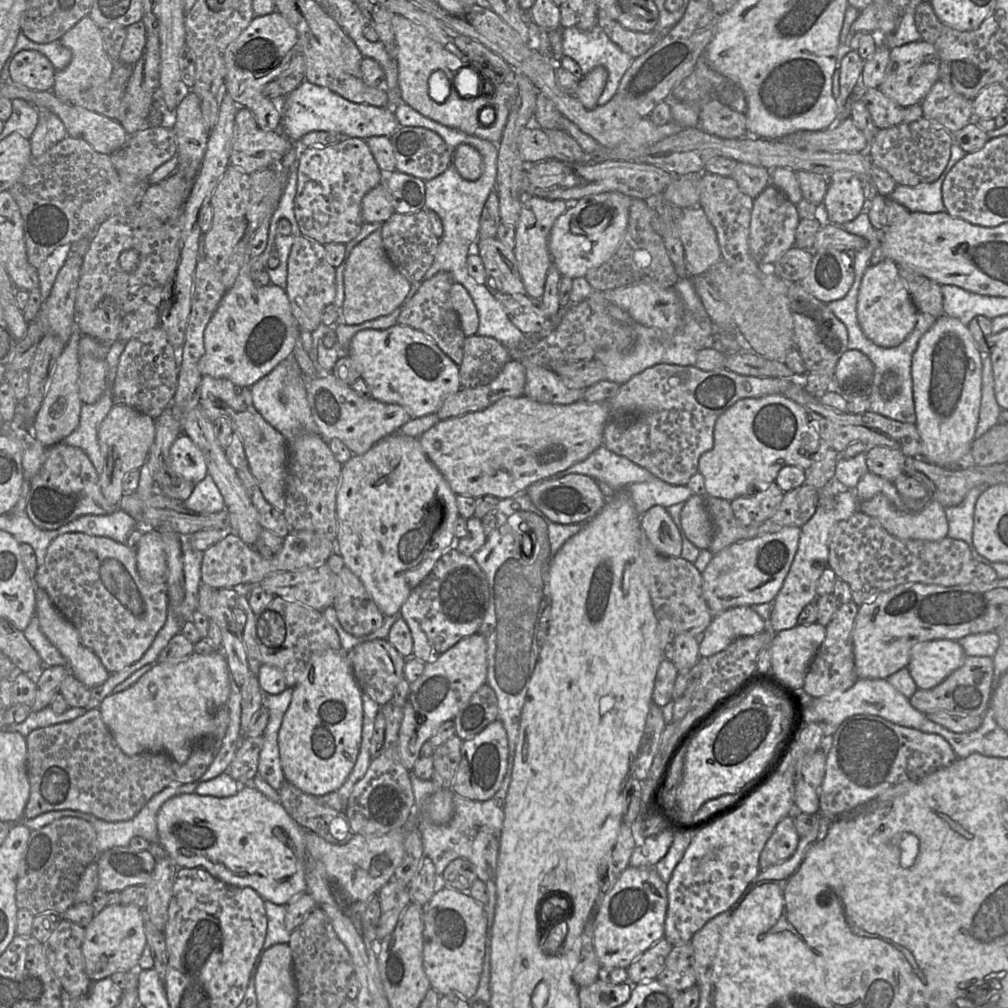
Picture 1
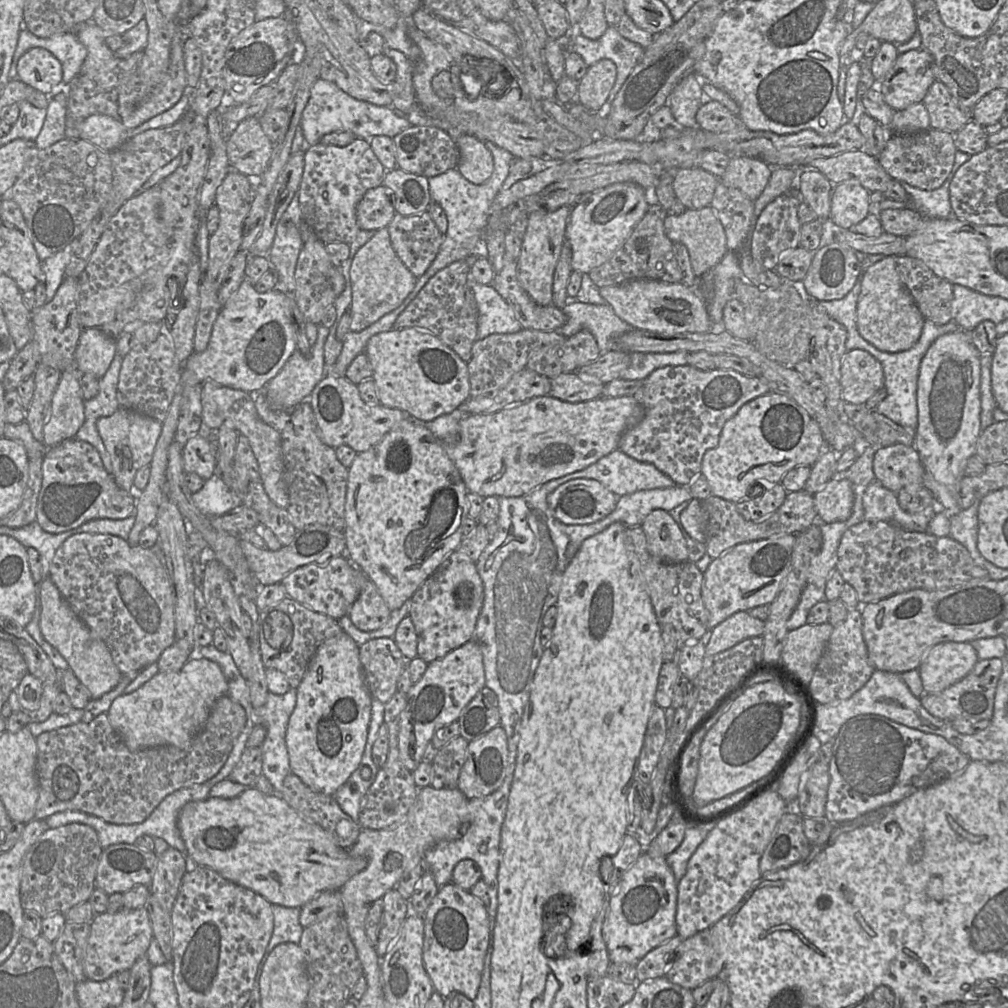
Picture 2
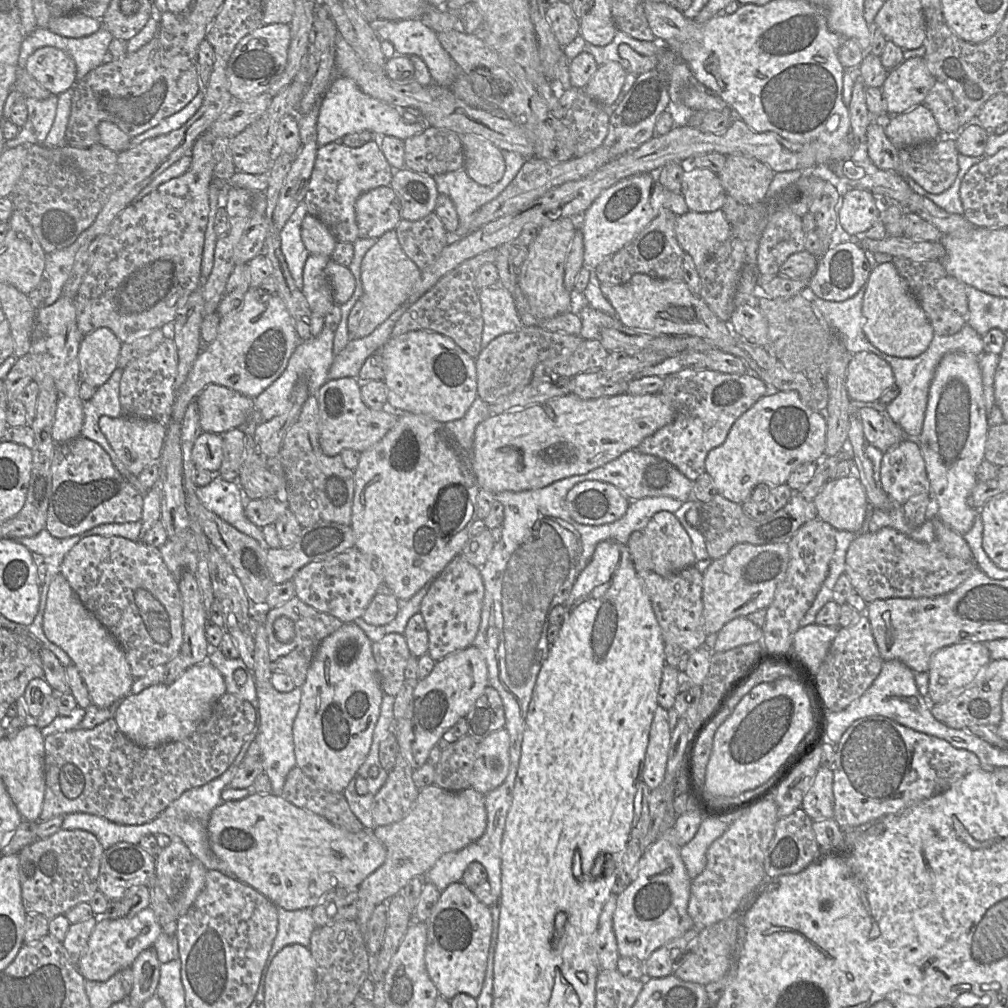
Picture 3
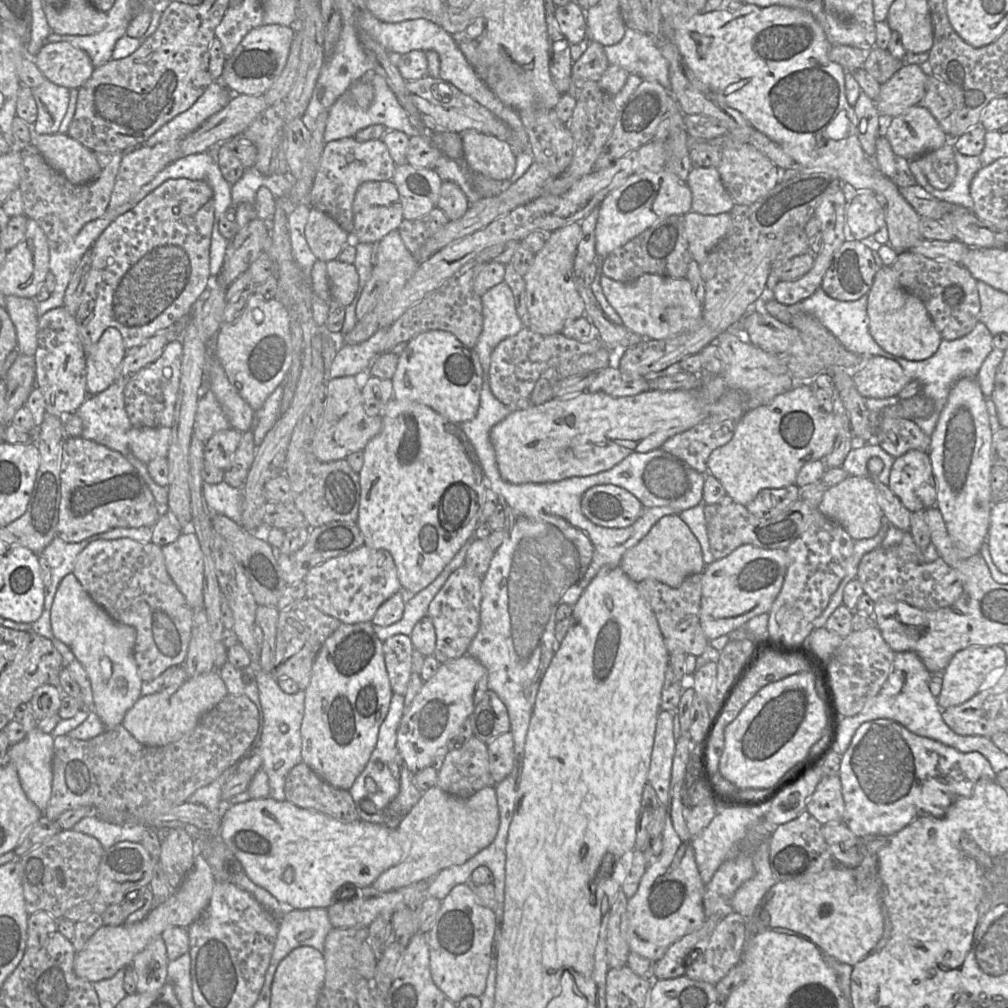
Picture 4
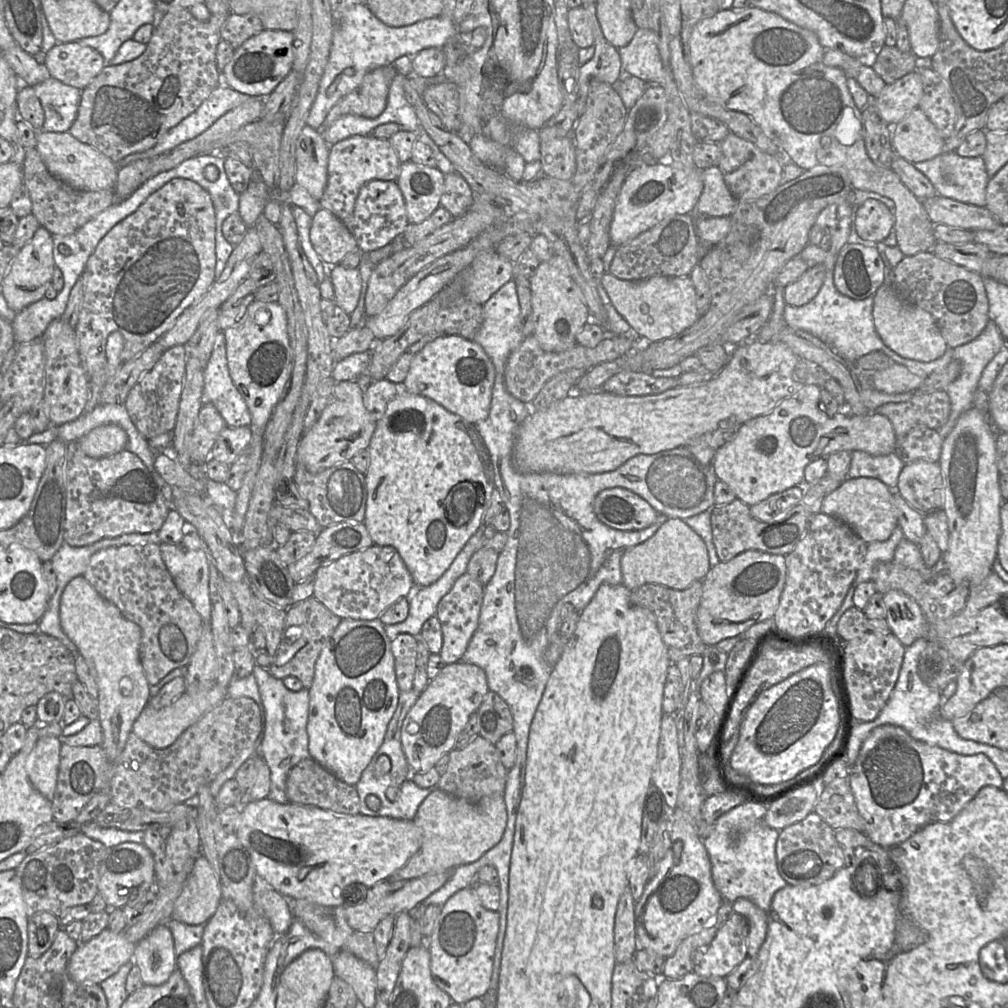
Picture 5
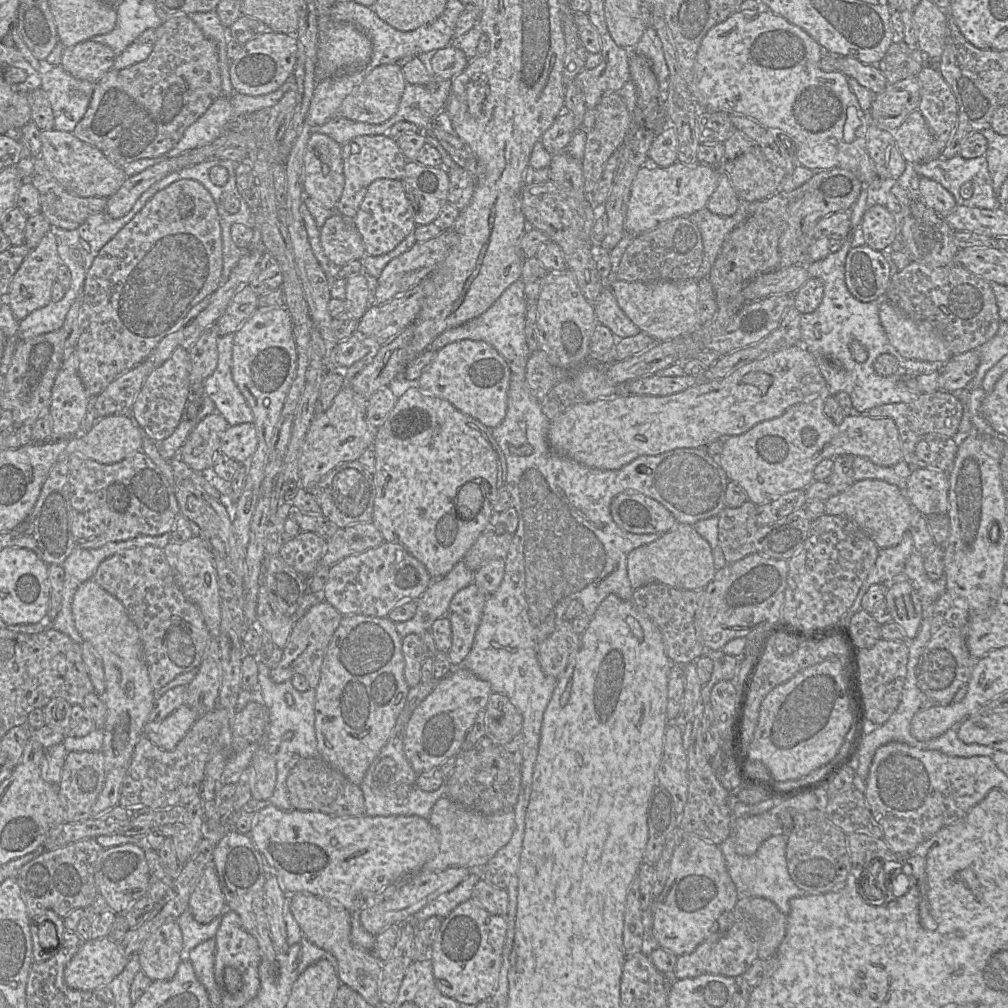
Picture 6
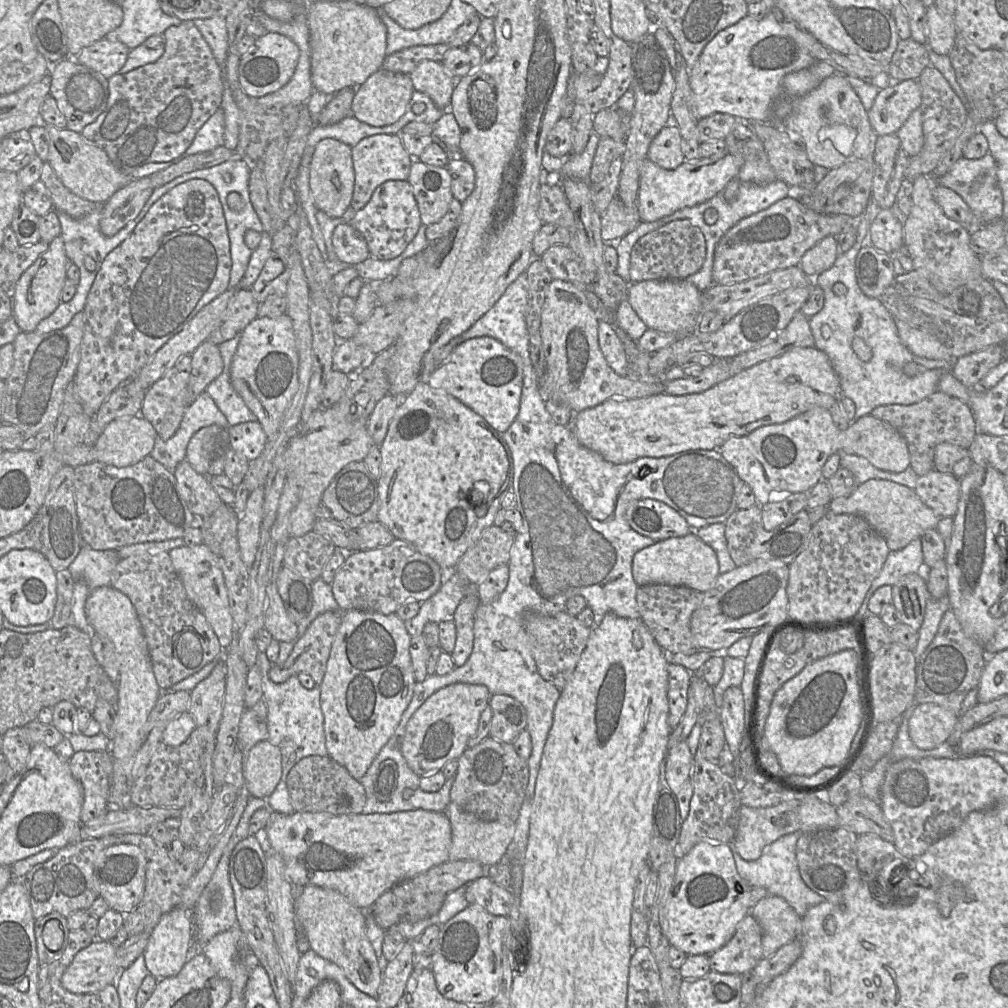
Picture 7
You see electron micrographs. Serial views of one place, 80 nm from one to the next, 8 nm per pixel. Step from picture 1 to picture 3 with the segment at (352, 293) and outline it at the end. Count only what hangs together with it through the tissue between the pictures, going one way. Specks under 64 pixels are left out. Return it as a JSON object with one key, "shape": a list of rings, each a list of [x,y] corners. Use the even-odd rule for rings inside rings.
{"shape":[[[395,230],[379,237],[367,251],[361,262],[361,284],[363,315],[357,329],[349,332],[350,339],[363,338],[371,334],[391,313],[394,313],[411,296],[421,278],[418,266],[403,251]]]}

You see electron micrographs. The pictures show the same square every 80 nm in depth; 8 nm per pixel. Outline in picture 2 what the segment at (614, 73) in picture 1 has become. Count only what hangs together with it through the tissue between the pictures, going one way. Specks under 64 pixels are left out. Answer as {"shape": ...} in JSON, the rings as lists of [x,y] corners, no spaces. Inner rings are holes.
{"shape":[[[608,27],[596,40],[586,38],[576,29],[572,30],[570,52],[579,54],[588,67],[603,59],[614,62],[617,76],[606,102],[611,104],[637,62],[644,55],[645,49],[621,36],[614,28]]]}

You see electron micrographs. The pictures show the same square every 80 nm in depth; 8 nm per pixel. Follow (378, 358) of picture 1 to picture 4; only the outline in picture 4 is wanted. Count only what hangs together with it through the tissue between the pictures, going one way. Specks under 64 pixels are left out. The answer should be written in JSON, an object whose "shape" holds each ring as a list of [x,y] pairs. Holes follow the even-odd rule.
{"shape":[[[430,330],[392,352],[398,355],[396,371],[391,378],[392,399],[424,404],[455,424],[475,417],[486,376],[475,349],[466,347],[450,332]]]}

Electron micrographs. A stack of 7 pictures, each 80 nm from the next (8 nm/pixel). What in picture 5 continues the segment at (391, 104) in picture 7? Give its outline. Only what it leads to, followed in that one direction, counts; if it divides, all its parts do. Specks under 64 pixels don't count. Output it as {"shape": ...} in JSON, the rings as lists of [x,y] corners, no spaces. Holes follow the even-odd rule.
{"shape":[[[393,65],[368,72],[356,89],[334,105],[319,129],[328,128],[337,118],[346,114],[378,117],[386,108],[389,87],[397,74]]]}

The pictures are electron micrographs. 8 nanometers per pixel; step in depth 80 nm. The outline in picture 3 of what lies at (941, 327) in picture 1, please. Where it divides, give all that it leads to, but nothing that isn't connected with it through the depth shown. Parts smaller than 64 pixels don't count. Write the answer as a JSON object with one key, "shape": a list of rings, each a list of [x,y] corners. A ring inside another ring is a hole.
{"shape":[[[959,352],[947,353],[931,381],[922,432],[915,440],[925,461],[938,517],[961,536],[972,528],[979,516],[976,509],[967,505],[967,497],[978,482],[976,471],[985,459],[989,428],[980,358]]]}

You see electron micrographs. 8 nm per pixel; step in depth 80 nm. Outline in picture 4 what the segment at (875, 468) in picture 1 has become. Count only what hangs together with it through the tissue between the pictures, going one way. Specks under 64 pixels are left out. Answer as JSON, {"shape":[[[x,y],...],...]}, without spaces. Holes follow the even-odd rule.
{"shape":[[[909,450],[895,458],[888,488],[911,512],[937,508],[937,485],[928,453]]]}

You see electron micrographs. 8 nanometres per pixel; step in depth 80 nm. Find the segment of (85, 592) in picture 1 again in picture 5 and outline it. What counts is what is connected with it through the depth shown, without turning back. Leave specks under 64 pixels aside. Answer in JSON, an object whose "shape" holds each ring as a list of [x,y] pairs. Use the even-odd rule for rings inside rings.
{"shape":[[[158,544],[145,545],[122,545],[117,547],[108,547],[101,549],[94,553],[89,561],[83,577],[93,586],[93,588],[107,601],[114,604],[121,612],[121,614],[129,621],[137,624],[141,628],[141,643],[140,643],[140,660],[144,669],[147,682],[154,686],[159,683],[168,673],[176,668],[187,667],[191,657],[196,649],[198,640],[200,638],[204,622],[200,615],[195,610],[193,604],[188,600],[176,587],[170,573],[168,572],[160,552]]]}

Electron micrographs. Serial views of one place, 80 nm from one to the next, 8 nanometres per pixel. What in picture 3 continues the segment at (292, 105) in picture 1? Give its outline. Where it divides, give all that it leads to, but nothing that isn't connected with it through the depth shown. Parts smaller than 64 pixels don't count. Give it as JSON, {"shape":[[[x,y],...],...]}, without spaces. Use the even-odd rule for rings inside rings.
{"shape":[[[338,76],[332,79],[320,99],[320,111],[316,125],[316,141],[320,146],[341,141],[348,134],[370,131],[375,137],[394,136],[405,140],[421,133],[427,122],[410,123],[404,120],[401,110],[395,106],[366,95],[350,78]]]}

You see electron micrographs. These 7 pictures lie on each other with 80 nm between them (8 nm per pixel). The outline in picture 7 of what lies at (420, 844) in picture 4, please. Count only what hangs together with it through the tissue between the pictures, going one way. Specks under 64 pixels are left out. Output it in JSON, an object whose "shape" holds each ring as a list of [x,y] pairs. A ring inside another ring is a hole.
{"shape":[[[452,801],[443,812],[451,824],[449,861],[473,860],[486,867],[503,862],[507,849],[513,840],[516,823],[504,824],[499,821],[482,820],[463,810]]]}

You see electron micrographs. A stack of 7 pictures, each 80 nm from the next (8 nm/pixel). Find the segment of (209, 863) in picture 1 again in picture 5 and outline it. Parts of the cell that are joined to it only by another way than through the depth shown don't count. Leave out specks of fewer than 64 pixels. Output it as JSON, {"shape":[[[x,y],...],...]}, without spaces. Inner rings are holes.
{"shape":[[[269,798],[250,802],[245,805],[241,811],[242,820],[235,835],[242,846],[249,852],[252,861],[256,867],[257,875],[270,884],[279,894],[287,899],[303,899],[326,908],[336,908],[345,906],[343,899],[344,890],[352,884],[361,884],[367,889],[373,887],[379,882],[390,880],[392,875],[401,867],[403,867],[411,857],[413,857],[420,849],[423,832],[413,820],[401,820],[388,817],[344,815],[335,814],[313,806],[303,806],[294,803],[280,804]]]}

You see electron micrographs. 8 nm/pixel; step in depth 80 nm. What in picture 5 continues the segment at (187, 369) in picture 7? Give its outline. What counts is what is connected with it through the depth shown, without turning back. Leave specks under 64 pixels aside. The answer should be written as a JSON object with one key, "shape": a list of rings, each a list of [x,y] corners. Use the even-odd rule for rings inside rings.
{"shape":[[[176,345],[163,351],[157,363],[129,391],[124,405],[138,431],[146,438],[171,433],[177,418],[186,368],[186,349]]]}

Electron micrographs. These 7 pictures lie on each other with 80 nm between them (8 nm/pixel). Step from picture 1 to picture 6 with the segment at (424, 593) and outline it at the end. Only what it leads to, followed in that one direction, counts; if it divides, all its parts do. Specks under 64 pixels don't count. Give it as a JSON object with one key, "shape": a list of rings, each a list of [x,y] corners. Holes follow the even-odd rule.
{"shape":[[[475,584],[459,590],[446,614],[451,624],[452,644],[447,656],[451,664],[460,665],[469,654],[480,622],[487,595]]]}

